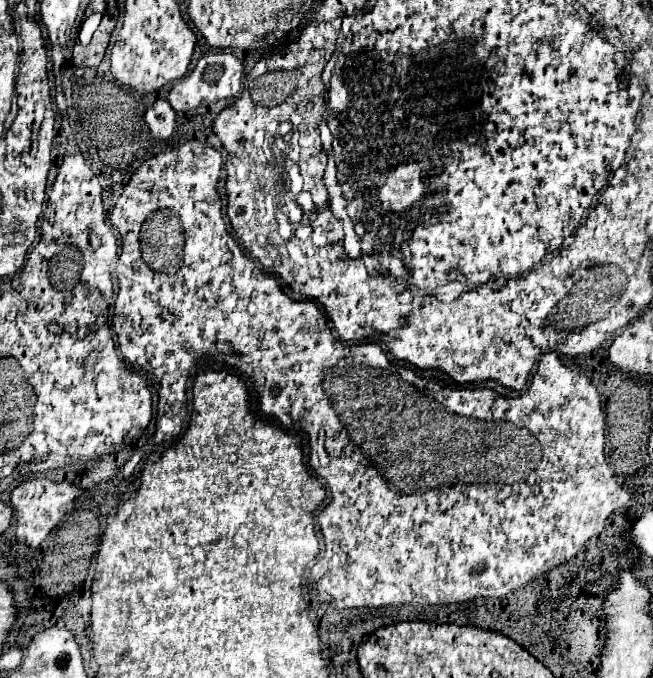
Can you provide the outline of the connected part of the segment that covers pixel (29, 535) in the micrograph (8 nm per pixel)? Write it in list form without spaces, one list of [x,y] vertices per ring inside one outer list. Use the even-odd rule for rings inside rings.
[[[32,478],[24,480],[12,490],[12,506],[14,506],[14,516],[16,516],[16,538],[22,544],[28,544],[32,548],[38,548],[48,534],[62,522],[66,516],[70,516],[76,508],[78,498],[82,496],[82,488],[68,484],[66,480],[54,482],[48,478]]]

